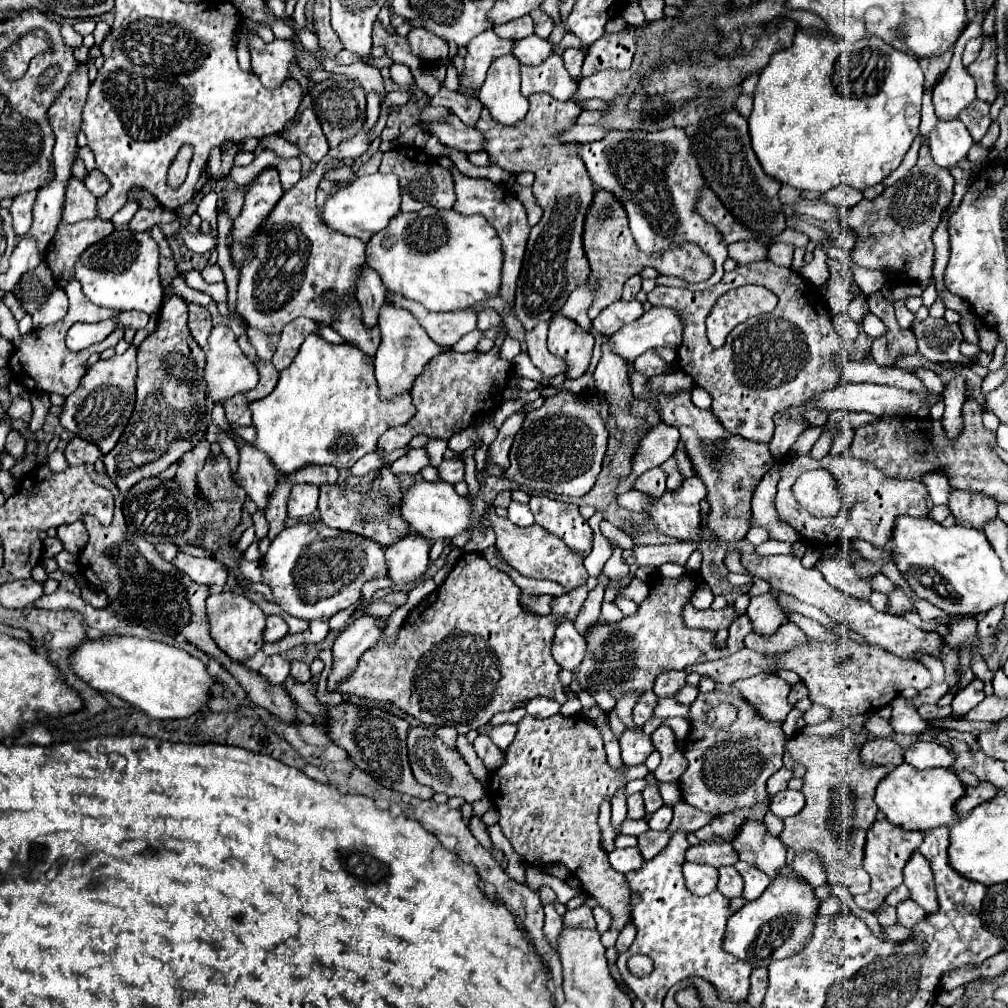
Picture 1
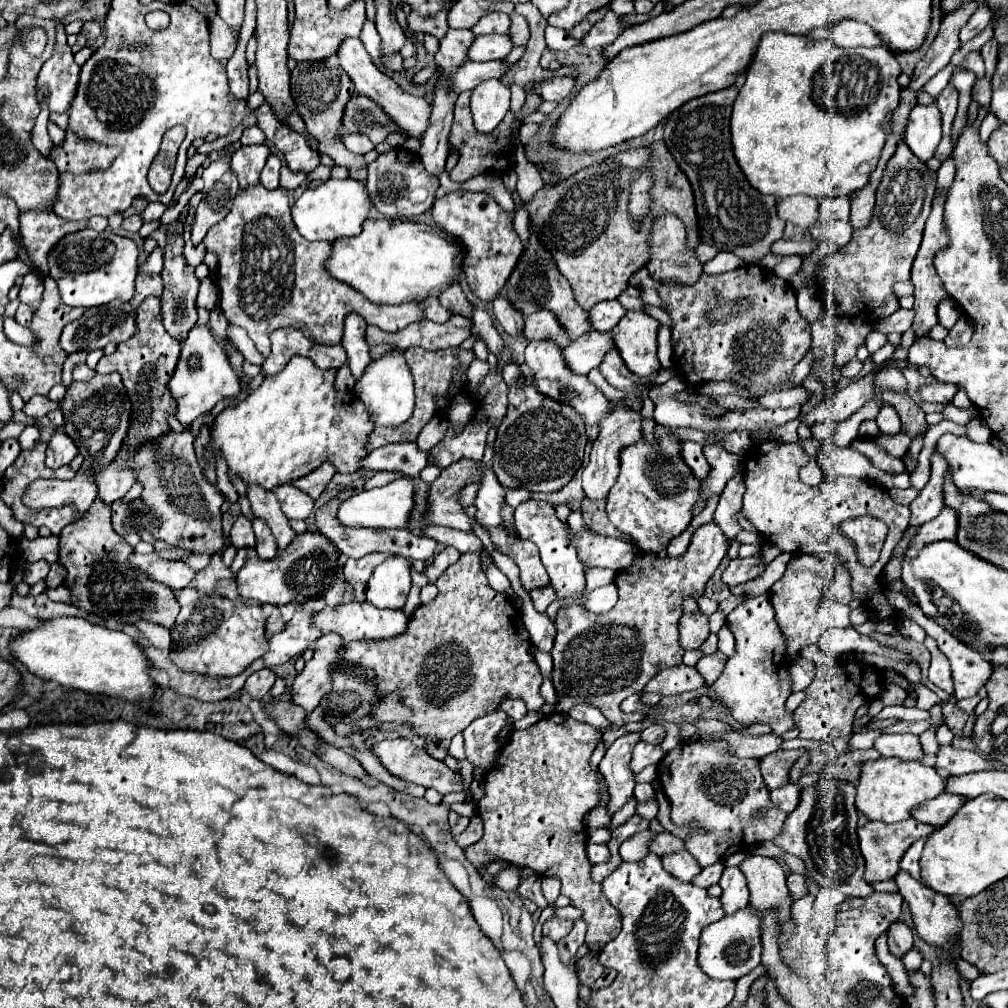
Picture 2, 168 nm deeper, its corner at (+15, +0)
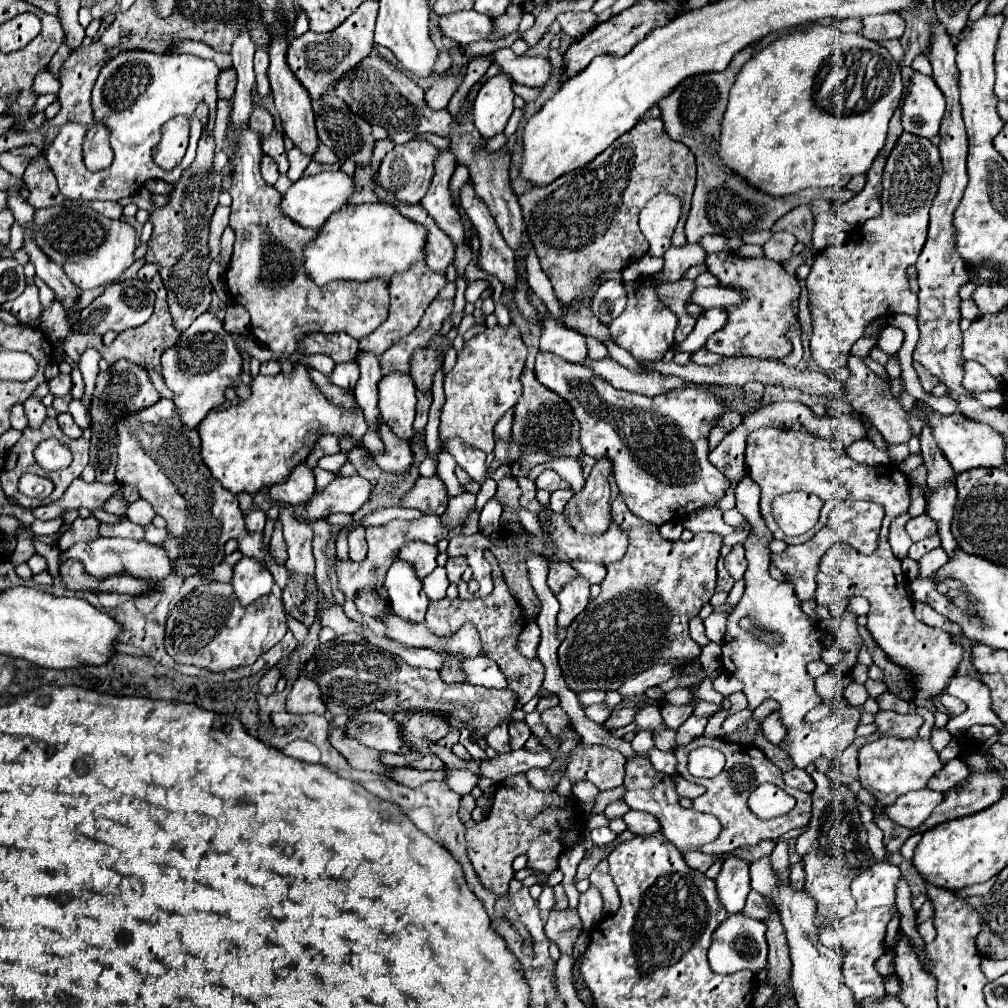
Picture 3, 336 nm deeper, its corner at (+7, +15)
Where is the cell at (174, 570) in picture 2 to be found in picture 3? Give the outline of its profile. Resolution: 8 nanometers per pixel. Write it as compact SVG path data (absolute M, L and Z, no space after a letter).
M97 538L93 542L79 542L73 544L69 550L61 552L61 562L65 560L81 560L87 574L95 578L109 578L117 574L127 574L133 578L141 578L147 582L157 582L163 580L173 572L173 562L161 552L159 546L149 544L145 540L113 540L113 538Z

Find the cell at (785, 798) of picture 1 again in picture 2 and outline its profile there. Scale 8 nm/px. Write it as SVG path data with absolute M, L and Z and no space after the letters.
M787 783L785 787L779 787L779 789L773 789L769 791L769 799L771 803L779 809L779 811L785 811L785 813L791 813L797 803L799 803L799 785L793 785L793 783Z

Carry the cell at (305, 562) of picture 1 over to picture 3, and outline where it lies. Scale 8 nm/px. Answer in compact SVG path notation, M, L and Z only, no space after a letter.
M243 556L239 564L233 568L231 586L241 602L241 606L253 604L257 598L265 596L273 588L273 576L267 568L263 568L255 558Z

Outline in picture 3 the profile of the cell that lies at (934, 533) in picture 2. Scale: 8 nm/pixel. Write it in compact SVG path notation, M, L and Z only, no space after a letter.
M921 514L921 516L911 518L911 520L905 524L905 530L907 530L907 534L911 536L913 542L919 542L919 540L935 534L935 532L937 532L937 524L935 524L935 520L929 518L927 514Z

